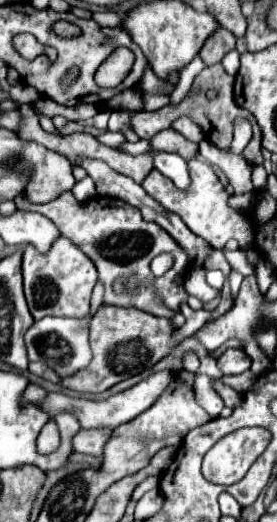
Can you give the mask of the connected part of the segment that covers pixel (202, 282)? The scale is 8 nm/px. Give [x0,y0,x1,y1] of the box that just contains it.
[184,268,220,302]

